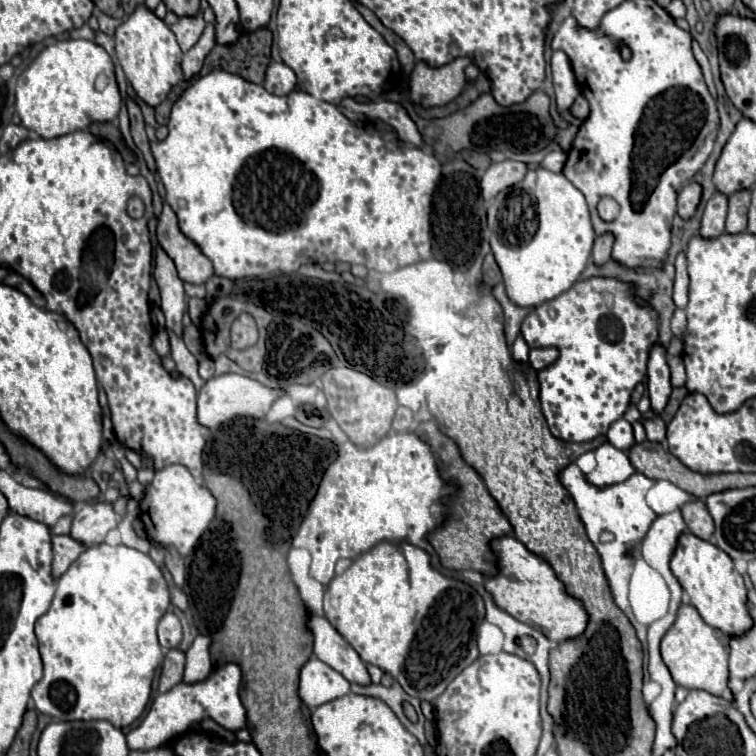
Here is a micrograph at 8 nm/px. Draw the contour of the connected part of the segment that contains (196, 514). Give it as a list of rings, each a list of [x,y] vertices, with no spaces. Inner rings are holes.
[[[172,464],[158,470],[154,480],[146,486],[145,493],[139,502],[140,518],[150,540],[162,546],[174,546],[182,556],[186,556],[214,520],[216,498],[204,484],[198,484],[182,464]]]

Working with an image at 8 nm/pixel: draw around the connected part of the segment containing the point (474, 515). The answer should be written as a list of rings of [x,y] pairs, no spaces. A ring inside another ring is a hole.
[[[422,424],[422,434],[440,436],[440,468],[442,468],[442,478],[456,482],[460,488],[458,494],[450,500],[450,516],[448,520],[436,528],[430,534],[430,542],[436,548],[440,562],[450,568],[450,570],[474,570],[484,576],[496,576],[498,574],[498,560],[494,550],[490,548],[490,542],[494,538],[502,538],[512,534],[512,524],[508,518],[502,514],[498,502],[490,496],[488,488],[484,486],[480,474],[468,466],[452,438],[448,438],[438,426],[434,424]]]

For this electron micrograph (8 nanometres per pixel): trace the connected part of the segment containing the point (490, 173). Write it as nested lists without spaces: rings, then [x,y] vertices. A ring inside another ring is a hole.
[[[504,160],[504,162],[498,162],[498,164],[490,164],[490,168],[484,172],[484,176],[480,180],[480,192],[482,192],[484,202],[494,198],[504,188],[522,180],[526,170],[528,170],[526,164],[514,162],[514,160]]]

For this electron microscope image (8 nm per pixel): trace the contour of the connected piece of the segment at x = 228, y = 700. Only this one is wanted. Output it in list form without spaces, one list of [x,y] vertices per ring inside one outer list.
[[[234,662],[224,664],[222,668],[216,668],[210,672],[210,676],[202,682],[194,682],[194,684],[186,684],[180,682],[176,684],[170,692],[166,694],[158,694],[148,710],[148,714],[144,716],[144,720],[132,728],[126,734],[126,742],[130,750],[152,750],[156,746],[166,744],[168,740],[182,736],[184,732],[188,732],[188,728],[192,724],[198,724],[206,718],[212,718],[214,722],[218,722],[222,728],[238,732],[242,728],[246,728],[246,708],[240,700],[240,666]]]

